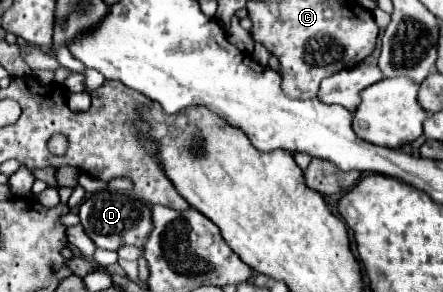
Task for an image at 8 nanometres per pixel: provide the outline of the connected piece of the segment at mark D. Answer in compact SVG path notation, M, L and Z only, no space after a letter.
M102 191L92 195L80 205L78 215L86 235L100 249L108 249L108 251L116 251L124 243L142 247L146 241L146 233L150 233L150 207L146 207L140 201L134 201L130 195L120 191Z

